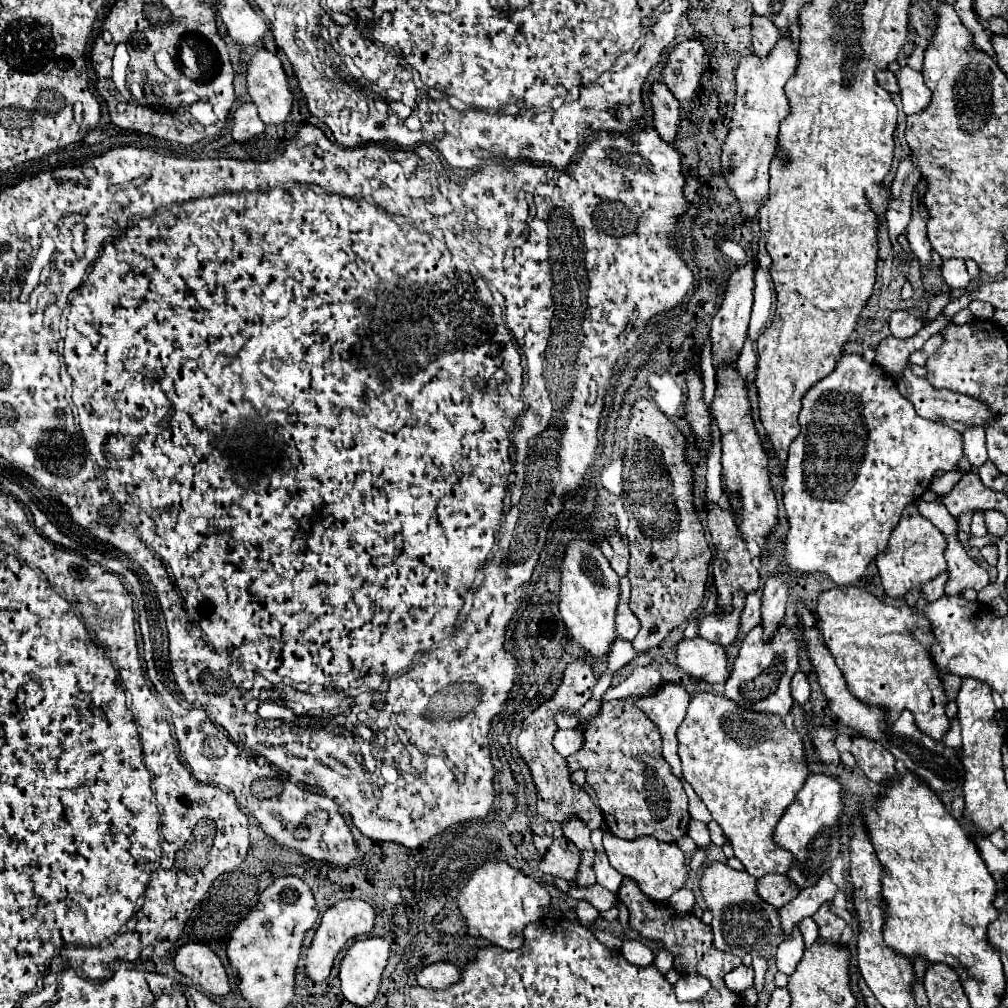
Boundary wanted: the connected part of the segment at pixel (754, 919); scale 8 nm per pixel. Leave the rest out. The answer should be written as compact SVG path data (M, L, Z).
M711 863L703 869L699 877L699 889L707 903L707 909L713 913L713 945L719 951L743 957L747 951L759 951L761 947L769 945L773 939L781 937L781 921L775 907L763 903L755 891L755 879L747 873L735 871L725 863Z

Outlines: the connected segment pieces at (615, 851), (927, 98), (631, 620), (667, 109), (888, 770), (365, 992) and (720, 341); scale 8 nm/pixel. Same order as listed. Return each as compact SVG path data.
M610 831L604 832L603 847L613 869L617 869L623 877L635 879L641 891L655 901L667 901L677 889L683 887L687 879L685 855L675 843L663 843L651 835L643 835L633 841L623 841Z
M901 67L895 71L895 77L901 87L901 103L905 115L913 115L923 111L927 103L931 103L931 91L923 83L923 75L911 67Z
M627 577L619 579L619 603L615 609L615 627L617 627L617 635L627 641L635 639L635 635L639 633L639 619L635 619L635 615L631 615L631 609L629 609L629 579Z
M653 83L651 89L651 105L653 105L653 123L661 139L673 141L679 125L679 101L667 91L665 83Z
M853 737L849 753L855 757L857 767L871 781L885 781L895 777L895 759L879 743L865 737Z
M383 937L357 939L345 953L339 965L341 993L353 1005L371 1005L379 985L381 973L389 959L389 943Z
M745 263L739 265L731 277L727 279L727 287L723 293L721 307L717 309L713 321L711 321L711 339L713 339L713 365L719 367L727 361L737 361L741 347L747 337L747 327L749 327L749 317L751 317L751 307L753 307L753 289L755 289L755 263Z

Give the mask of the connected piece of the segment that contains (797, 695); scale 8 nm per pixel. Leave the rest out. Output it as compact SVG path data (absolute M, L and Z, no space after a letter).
M797 671L795 677L791 679L791 697L795 703L799 705L805 705L809 701L809 683L807 683L807 675Z

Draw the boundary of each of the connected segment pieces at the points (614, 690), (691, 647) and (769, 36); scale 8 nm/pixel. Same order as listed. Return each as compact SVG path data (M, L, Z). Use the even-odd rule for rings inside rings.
M653 665L633 667L631 675L617 687L609 687L601 699L613 701L613 699L621 699L627 695L651 695L651 687L655 687L655 683L663 683L663 677Z
M701 637L681 639L677 643L677 661L675 663L687 675L691 675L699 681L705 681L705 683L725 683L727 675L729 675L725 647L707 643Z
M755 15L751 17L751 41L753 41L753 51L757 55L767 55L767 51L771 51L771 47L775 45L775 39L779 35L777 27L771 23L771 19Z

